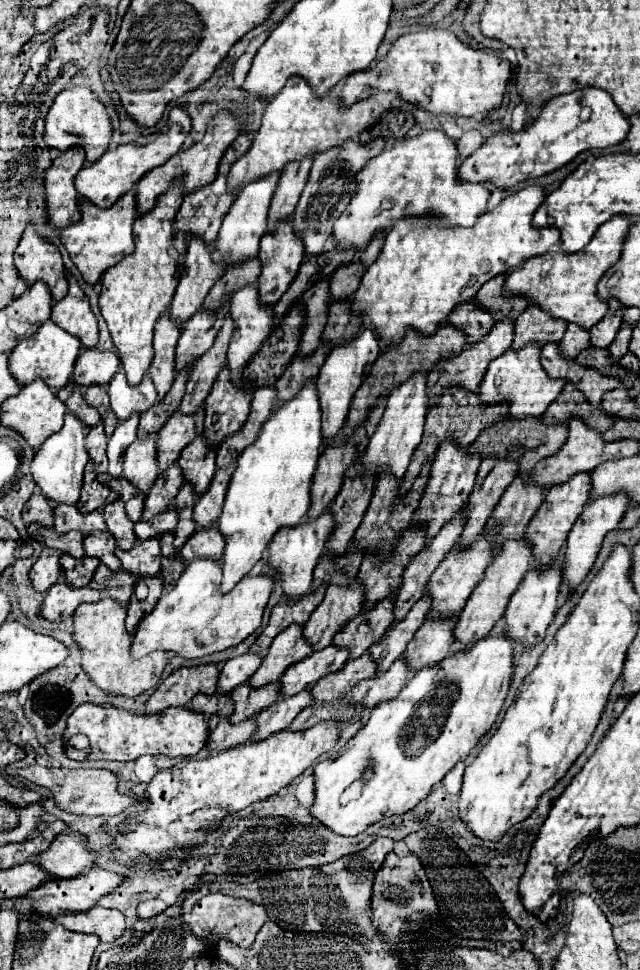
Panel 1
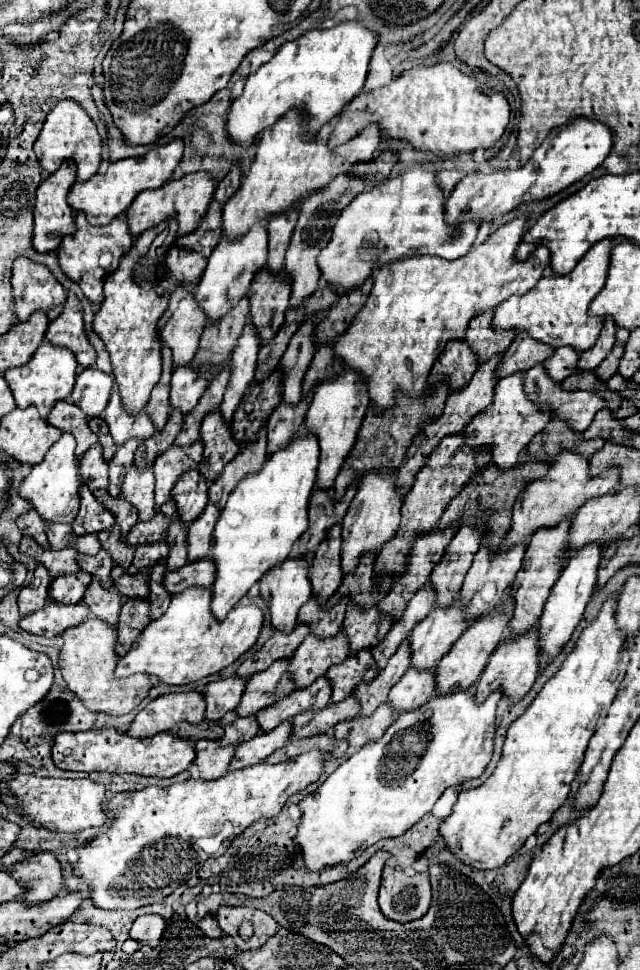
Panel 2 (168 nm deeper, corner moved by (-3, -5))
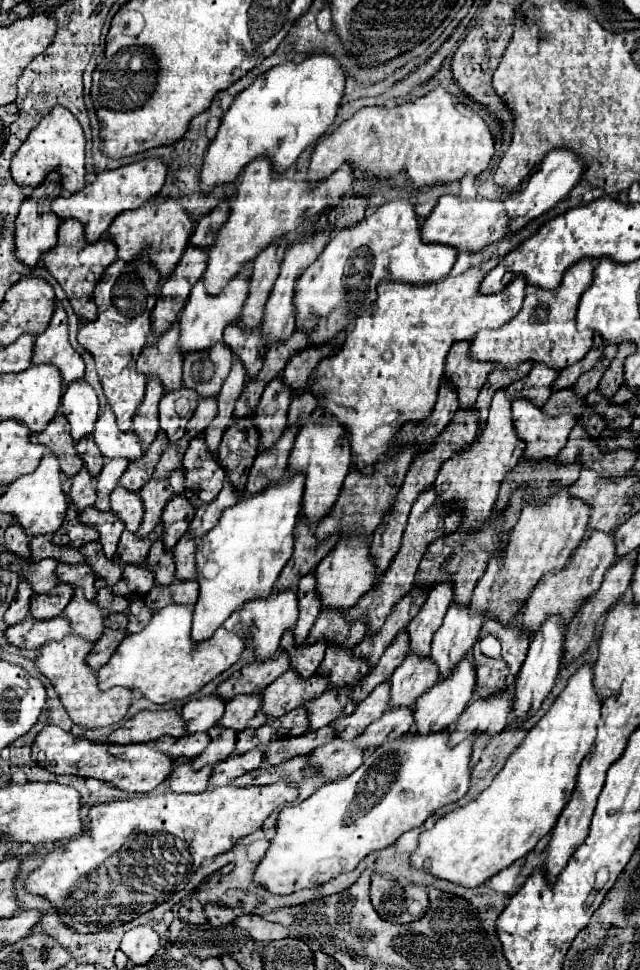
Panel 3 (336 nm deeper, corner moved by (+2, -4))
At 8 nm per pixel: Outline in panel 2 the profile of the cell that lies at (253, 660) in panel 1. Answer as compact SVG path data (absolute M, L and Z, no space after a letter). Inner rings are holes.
M229 677L223 681L209 683L203 693L207 703L205 719L219 721L227 711L233 711L241 701L243 689L245 689L245 679L239 679L239 677Z

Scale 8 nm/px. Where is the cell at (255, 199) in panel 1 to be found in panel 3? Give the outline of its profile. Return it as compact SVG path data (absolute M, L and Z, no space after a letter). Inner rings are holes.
M242 268L242 272L236 274L236 278L232 278L226 288L222 288L220 294L216 296L208 296L204 282L198 280L188 296L188 302L184 306L184 310L180 312L180 348L182 352L194 352L194 350L204 350L214 346L216 342L222 340L222 332L226 328L226 324L236 322L240 318L244 300L248 296L248 288L250 288L250 274L248 268Z

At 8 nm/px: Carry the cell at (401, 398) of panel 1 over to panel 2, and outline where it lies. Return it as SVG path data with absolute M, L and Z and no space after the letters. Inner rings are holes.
M379 471L379 473L369 473L359 489L357 495L343 519L343 547L341 547L341 571L343 575L349 575L357 569L361 557L365 553L379 553L385 543L397 533L399 521L401 521L401 497L397 495L395 487L395 473L391 471Z

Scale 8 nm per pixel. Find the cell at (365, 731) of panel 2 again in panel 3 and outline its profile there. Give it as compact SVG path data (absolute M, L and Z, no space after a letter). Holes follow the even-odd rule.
M334 738L332 742L316 748L316 752L310 754L310 764L320 768L326 782L354 772L362 764L362 760L364 750L344 738Z

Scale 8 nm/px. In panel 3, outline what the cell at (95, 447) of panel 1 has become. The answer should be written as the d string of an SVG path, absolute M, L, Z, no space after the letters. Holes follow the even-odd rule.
M82 468L80 474L68 476L64 480L64 492L70 496L70 500L76 504L78 512L84 510L84 506L90 506L96 502L96 480L90 476L86 468Z

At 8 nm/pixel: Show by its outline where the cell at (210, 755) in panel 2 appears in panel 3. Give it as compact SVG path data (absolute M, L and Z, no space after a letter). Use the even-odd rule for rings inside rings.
M192 760L174 762L174 770L170 774L168 788L172 792L204 792L208 790L208 782L212 776L212 766L194 770Z

